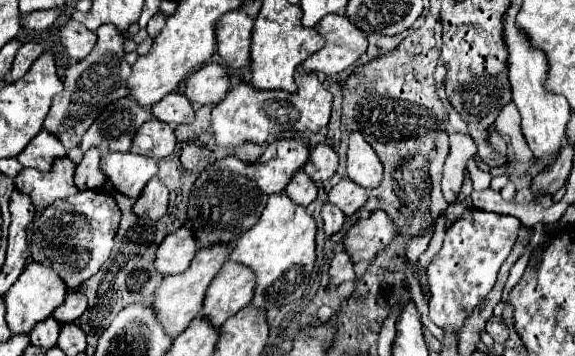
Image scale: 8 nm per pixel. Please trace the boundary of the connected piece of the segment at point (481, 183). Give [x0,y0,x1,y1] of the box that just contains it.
[468,162,492,190]

